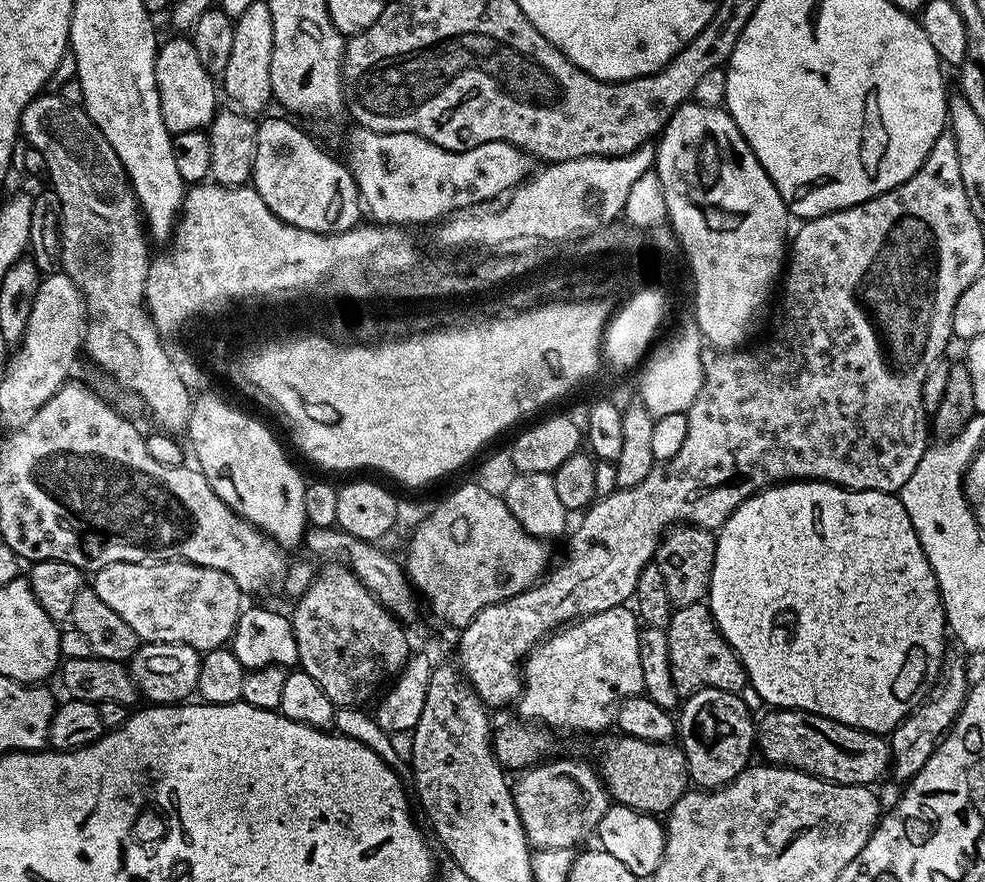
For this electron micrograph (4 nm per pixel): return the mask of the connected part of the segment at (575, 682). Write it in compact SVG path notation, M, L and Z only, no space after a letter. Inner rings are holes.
M631 607L602 610L555 631L540 641L522 665L522 687L518 709L525 721L539 722L553 730L600 732L611 729L617 705L643 693L642 662L638 658L638 638L642 624Z

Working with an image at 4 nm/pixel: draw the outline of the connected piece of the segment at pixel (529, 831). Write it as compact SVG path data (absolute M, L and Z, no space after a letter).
M549 759L525 771L520 781L515 781L512 797L516 803L518 814L522 818L522 826L526 830L526 838L533 849L546 850L575 849L576 844L583 842L587 836L595 833L598 822L602 822L602 814L610 807L608 790L603 779L595 767L592 768L584 760L556 760Z

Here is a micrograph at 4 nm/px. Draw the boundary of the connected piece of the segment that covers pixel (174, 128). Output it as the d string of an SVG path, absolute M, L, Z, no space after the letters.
M191 39L168 40L159 45L156 54L156 85L158 86L158 98L160 99L160 109L162 110L162 122L166 130L173 134L185 132L186 130L204 130L211 125L213 118L218 111L216 104L216 92L218 96L218 84L214 81L213 73L202 66L202 61L198 58L198 50L194 50Z

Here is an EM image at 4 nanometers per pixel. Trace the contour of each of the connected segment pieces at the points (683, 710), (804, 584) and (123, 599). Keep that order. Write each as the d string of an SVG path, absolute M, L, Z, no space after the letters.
M703 688L690 694L679 705L678 744L684 749L684 757L688 763L688 779L697 789L711 790L725 788L738 774L749 767L748 760L754 756L754 745L758 740L758 724L754 713L748 708L745 697L738 692L727 692L721 688Z
M793 480L774 484L739 504L715 537L714 570L706 603L724 641L736 651L736 657L742 662L751 690L761 695L765 705L776 710L801 708L804 712L813 712L858 730L890 734L921 703L920 683L928 672L928 660L945 655L946 621L934 570L928 555L922 550L922 542L918 542L914 522L910 522L910 514L906 514L906 506L899 495L878 490L855 492L852 488L840 488L824 480Z
M169 560L167 562L114 562L102 570L94 573L94 579L90 586L138 634L141 642L146 644L185 644L195 652L201 654L223 648L231 641L233 632L236 631L236 623L242 611L242 593L240 587L222 570L204 568L201 564L186 564L183 560Z

